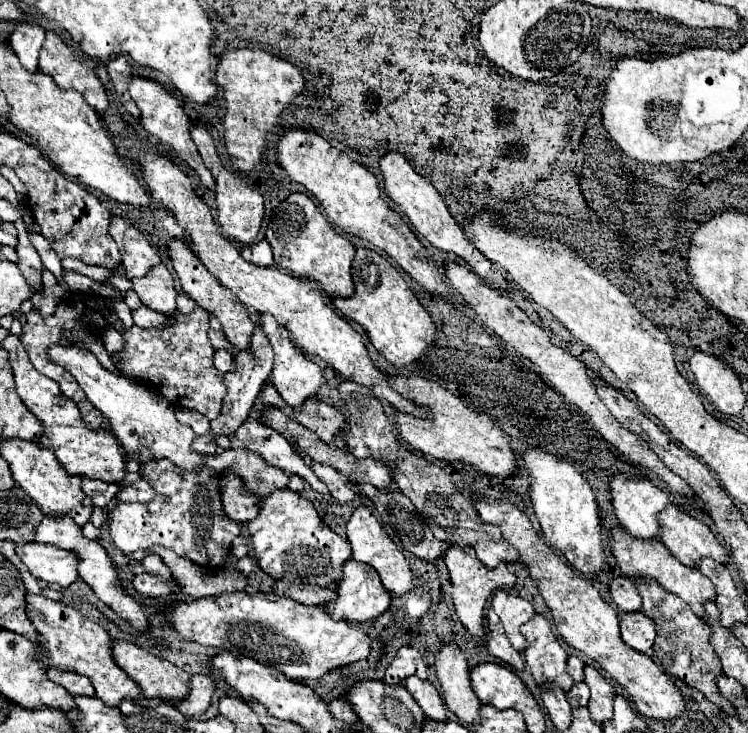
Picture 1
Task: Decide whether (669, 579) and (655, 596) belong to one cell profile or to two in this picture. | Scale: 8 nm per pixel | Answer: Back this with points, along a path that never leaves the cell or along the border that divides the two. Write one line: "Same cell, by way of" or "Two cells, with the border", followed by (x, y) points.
Two cells, with the border (633, 580), (652, 580), (656, 582), (664, 591), (681, 597), (698, 617), (706, 620)

